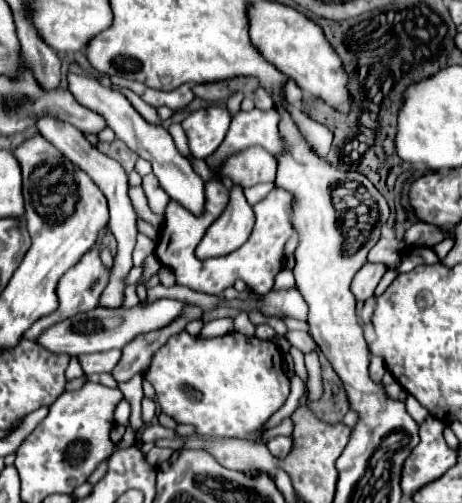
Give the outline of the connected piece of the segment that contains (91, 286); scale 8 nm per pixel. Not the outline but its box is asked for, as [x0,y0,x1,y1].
[24,251,112,341]

